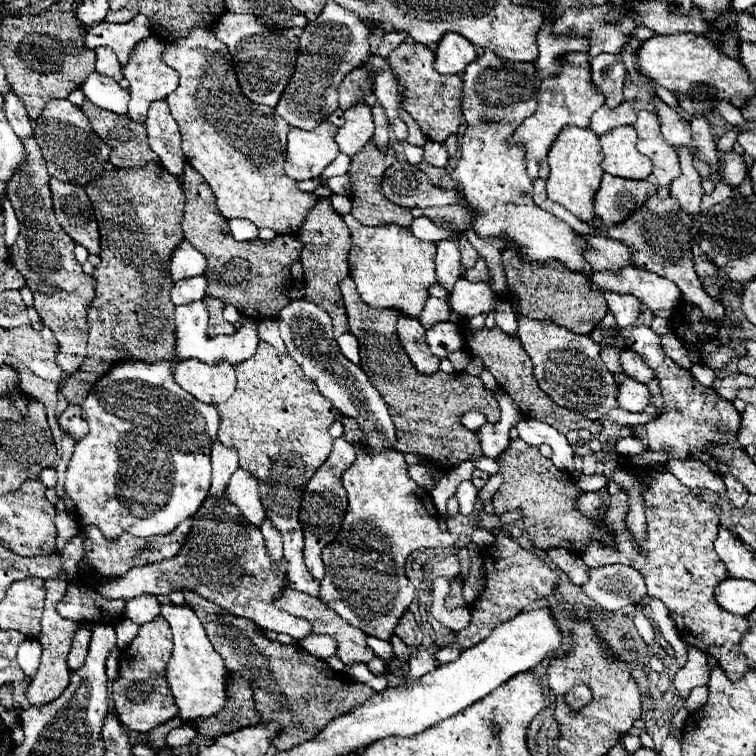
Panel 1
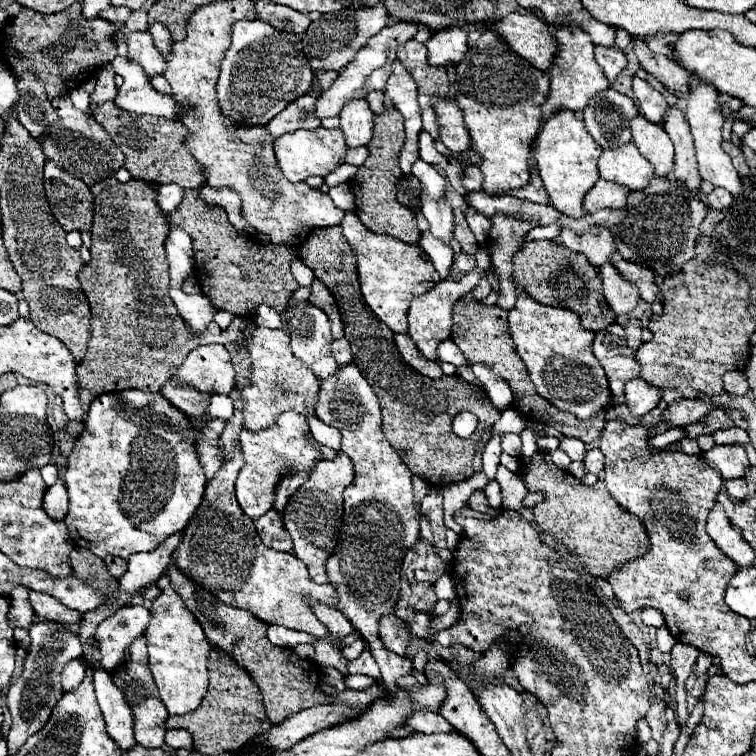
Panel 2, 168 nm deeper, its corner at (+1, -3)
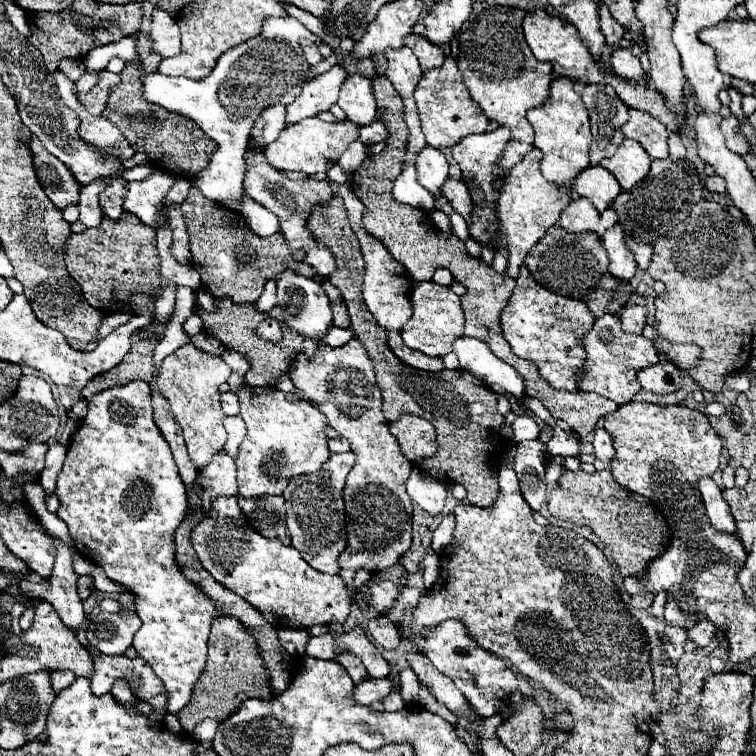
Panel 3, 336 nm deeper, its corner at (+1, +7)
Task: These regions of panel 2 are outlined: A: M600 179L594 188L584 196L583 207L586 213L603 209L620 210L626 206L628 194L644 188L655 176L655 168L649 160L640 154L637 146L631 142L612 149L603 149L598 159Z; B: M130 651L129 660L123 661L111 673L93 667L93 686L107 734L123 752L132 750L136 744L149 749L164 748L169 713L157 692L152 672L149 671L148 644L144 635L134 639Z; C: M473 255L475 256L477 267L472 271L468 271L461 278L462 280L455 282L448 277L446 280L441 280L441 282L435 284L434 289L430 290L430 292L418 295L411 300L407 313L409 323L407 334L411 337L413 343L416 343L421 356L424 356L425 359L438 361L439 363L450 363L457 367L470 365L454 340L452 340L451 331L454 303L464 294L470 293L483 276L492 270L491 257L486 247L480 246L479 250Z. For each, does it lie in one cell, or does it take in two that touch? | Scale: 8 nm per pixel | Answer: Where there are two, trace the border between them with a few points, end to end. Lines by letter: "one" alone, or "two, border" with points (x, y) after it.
A: two, border (600, 178), (620, 183), (630, 191)
B: two, border (111, 673), (113, 684), (122, 693), (123, 699), (133, 715), (132, 733), (136, 743)
C: two, border (451, 337), (443, 339), (436, 347), (437, 360)

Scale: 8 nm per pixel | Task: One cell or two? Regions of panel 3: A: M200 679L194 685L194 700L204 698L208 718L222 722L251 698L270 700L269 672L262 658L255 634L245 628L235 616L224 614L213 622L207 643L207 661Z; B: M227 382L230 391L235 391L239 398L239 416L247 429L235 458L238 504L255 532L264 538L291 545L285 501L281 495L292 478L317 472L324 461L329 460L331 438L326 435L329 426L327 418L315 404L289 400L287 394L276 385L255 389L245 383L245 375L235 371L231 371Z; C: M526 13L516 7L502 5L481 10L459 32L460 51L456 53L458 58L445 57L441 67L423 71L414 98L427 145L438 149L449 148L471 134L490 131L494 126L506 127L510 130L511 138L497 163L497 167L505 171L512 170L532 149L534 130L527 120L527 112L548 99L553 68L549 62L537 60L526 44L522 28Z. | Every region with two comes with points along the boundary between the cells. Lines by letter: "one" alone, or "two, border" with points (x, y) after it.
A: one
B: two, border (280, 495), (266, 494), (246, 498), (240, 495), (237, 496)
C: two, border (457, 59), (457, 69), (471, 98), (494, 125)

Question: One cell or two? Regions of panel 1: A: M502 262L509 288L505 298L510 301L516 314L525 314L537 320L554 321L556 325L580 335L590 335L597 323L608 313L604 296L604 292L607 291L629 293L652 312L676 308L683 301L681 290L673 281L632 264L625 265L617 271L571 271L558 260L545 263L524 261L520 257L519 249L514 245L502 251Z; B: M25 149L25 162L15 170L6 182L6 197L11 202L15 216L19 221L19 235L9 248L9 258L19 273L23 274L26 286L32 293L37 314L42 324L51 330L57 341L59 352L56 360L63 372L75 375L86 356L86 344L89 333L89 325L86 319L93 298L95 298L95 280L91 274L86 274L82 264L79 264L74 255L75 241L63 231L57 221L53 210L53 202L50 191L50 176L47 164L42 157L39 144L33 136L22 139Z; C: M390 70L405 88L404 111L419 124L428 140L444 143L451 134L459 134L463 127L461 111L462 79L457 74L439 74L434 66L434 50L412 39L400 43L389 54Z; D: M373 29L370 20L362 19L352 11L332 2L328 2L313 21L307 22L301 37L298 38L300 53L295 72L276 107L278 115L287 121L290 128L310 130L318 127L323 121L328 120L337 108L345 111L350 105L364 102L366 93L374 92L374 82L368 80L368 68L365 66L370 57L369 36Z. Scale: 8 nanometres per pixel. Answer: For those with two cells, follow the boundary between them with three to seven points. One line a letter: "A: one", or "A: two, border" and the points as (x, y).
A: two, border (590, 273), (589, 281), (603, 292)
B: one
C: one
D: two, border (364, 65), (353, 68), (337, 85), (339, 107)

